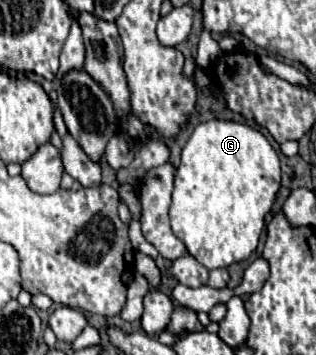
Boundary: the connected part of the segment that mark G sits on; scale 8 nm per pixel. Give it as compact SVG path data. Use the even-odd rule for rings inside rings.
M223 119L201 123L193 129L187 145L181 151L181 165L177 167L173 203L169 209L171 229L183 241L187 253L193 255L207 269L229 267L231 263L245 261L257 249L265 215L275 203L279 185L279 157L257 129Z

